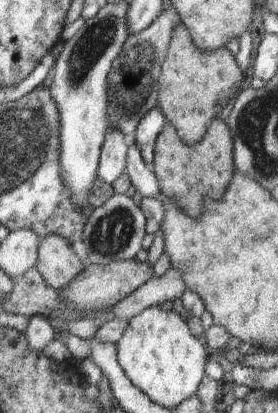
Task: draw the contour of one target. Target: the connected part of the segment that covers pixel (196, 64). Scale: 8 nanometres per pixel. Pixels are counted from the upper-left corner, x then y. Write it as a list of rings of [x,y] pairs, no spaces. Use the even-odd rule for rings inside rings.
[[[181,23],[173,29],[167,57],[161,66],[159,109],[167,119],[166,123],[173,123],[183,143],[191,147],[203,139],[211,119],[217,118],[229,100],[237,95],[243,79],[235,56],[226,46],[217,51],[199,51],[189,30]]]

